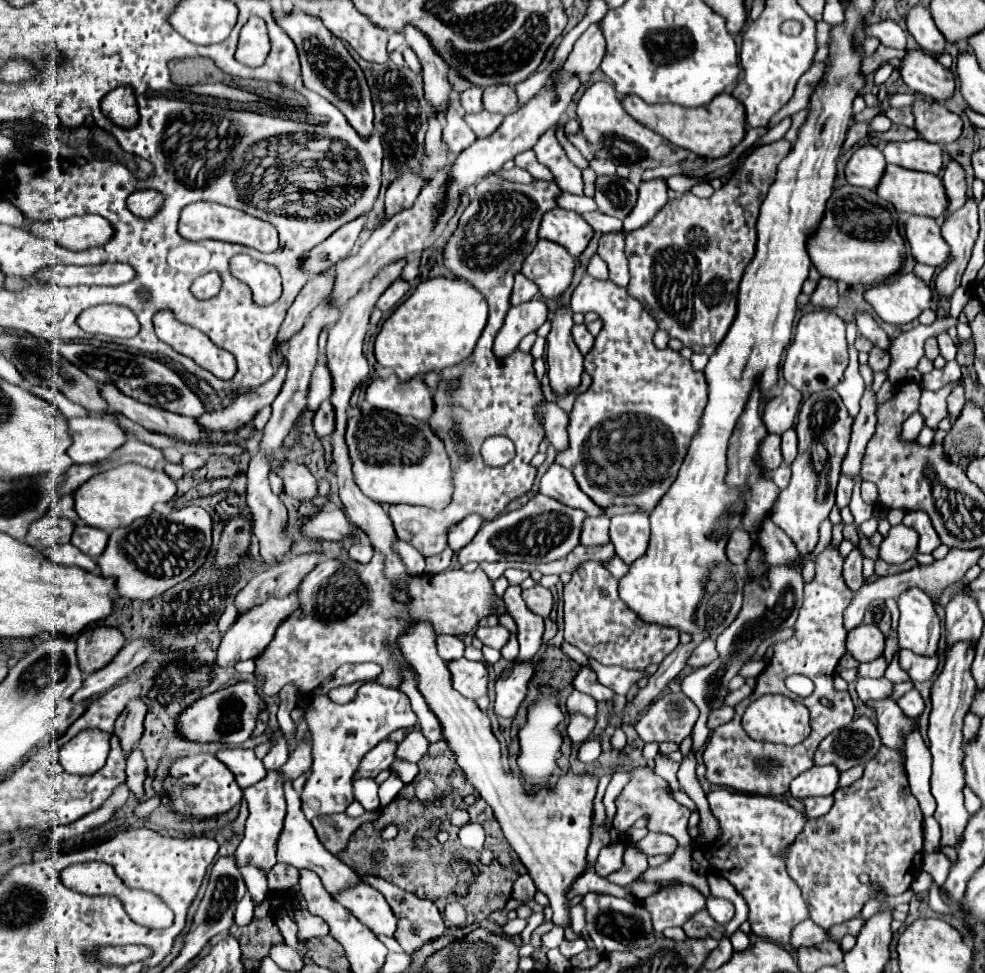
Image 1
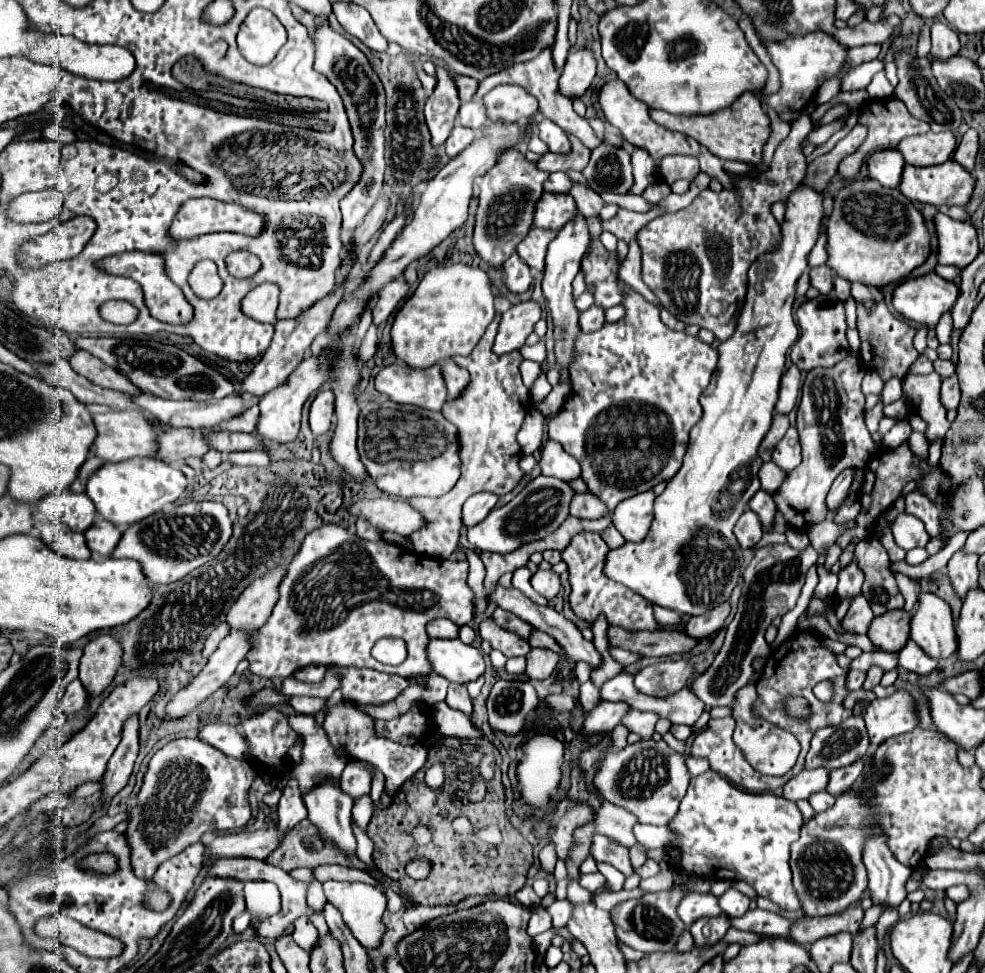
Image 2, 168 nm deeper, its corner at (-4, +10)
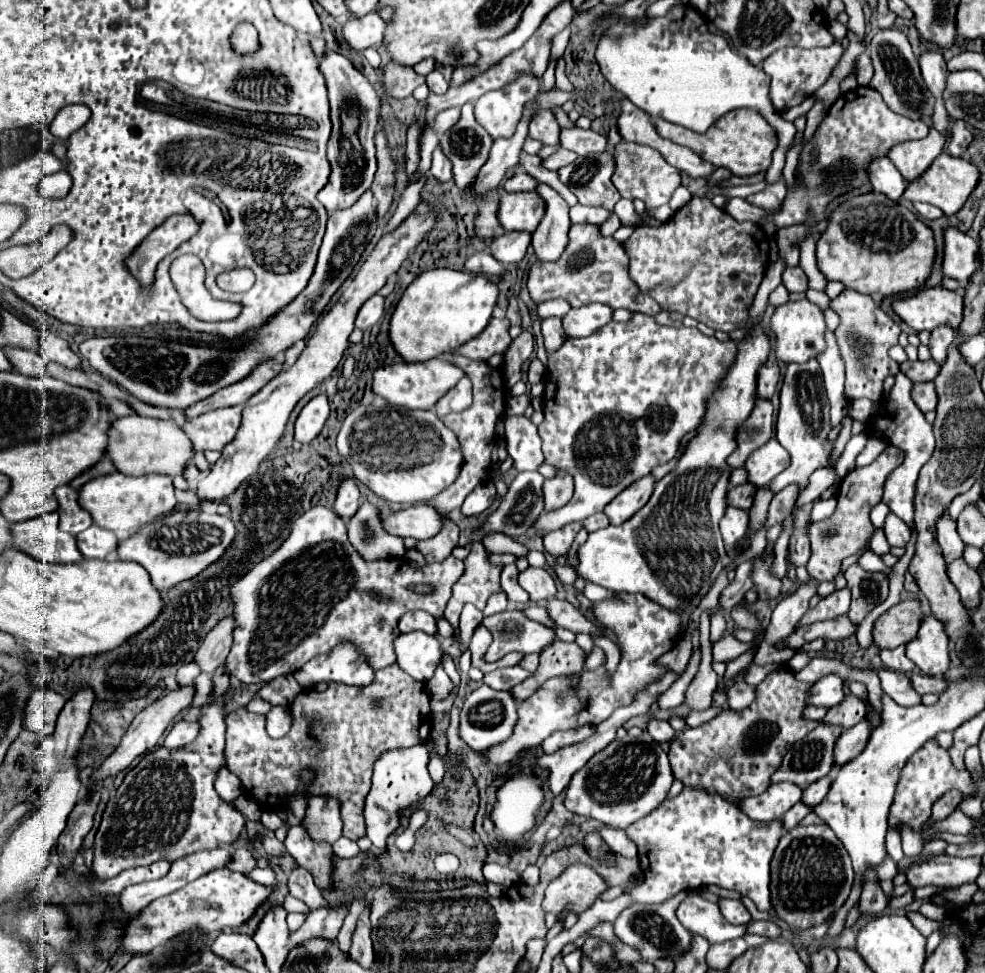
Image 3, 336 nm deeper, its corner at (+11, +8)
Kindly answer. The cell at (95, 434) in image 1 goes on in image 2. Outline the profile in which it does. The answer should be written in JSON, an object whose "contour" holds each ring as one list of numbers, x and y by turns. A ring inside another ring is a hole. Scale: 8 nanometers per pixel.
{"contour":[[108,411,102,415,94,415,94,427,96,427,96,439,90,447,90,455,96,455,104,461,126,461,130,457,154,457,156,453,156,437,158,429,138,411]]}

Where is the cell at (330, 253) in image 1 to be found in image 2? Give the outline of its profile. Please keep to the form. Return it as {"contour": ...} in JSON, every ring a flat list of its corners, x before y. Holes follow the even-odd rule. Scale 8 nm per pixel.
{"contour":[[316,17,316,29,314,29,314,47,316,47,316,59,314,59,314,69,322,75,326,75,326,79,338,89,350,125,352,125,352,133,354,133,354,151,358,155,358,159,364,165,364,173,360,183,340,201,340,209,342,209,342,231,354,231,356,225,362,223,364,215,372,209,372,205,376,203,376,199,380,197,380,189,382,189,382,177,384,177,384,89,382,83,378,79,378,75,374,73,372,65,368,63,366,55,354,45,350,43,344,35,336,33,330,23,328,17]]}

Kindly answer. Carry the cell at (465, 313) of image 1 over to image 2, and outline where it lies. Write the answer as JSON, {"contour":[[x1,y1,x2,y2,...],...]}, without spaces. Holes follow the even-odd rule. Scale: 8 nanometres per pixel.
{"contour":[[444,265,430,269,416,291,398,309,392,323,392,351,408,367,430,367,454,355,470,355,494,319,492,283,482,269]]}

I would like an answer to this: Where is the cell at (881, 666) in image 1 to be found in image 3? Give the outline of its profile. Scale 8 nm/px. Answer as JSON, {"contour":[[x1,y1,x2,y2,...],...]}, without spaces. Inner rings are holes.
{"contour":[[855,695,845,697,845,701,833,709,827,711,827,715,821,719,823,725,837,725,841,729,849,729,855,723,865,719,865,707,863,701]]}

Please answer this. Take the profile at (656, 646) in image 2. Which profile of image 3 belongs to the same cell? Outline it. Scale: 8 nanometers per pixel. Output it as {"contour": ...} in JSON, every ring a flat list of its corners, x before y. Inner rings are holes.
{"contour":[[551,599,551,601,547,601,545,609,547,609,547,615,553,619,553,623,557,627,565,627,565,629,569,629,573,633,587,633,587,635,591,635,591,633,595,633,595,635,603,633,593,621,587,621,579,613,579,609,573,607,569,601]]}

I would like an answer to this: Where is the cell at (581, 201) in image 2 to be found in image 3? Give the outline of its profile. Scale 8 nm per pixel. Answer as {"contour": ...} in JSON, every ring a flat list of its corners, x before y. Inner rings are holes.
{"contour":[[521,153,519,157,519,165,525,173,529,173,535,181,541,181,541,183,547,183,551,185,569,205,577,205,577,197,559,181,559,175,557,171,549,171,541,165,541,159,537,155,527,155,527,153]]}

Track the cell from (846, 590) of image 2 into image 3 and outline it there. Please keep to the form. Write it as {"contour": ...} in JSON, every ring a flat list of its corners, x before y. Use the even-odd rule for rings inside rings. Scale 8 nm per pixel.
{"contour":[[845,587,841,591,835,591,829,597,821,599,819,605,813,611,805,613,799,623,809,625,809,623,815,623,815,621,821,621,821,619,833,619,833,615,847,615,849,613,849,603,851,603,851,593]]}

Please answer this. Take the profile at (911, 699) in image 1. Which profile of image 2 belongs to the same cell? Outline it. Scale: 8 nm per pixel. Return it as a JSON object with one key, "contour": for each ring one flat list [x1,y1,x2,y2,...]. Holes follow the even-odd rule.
{"contour":[[896,691,890,697,874,699,864,715,870,743,878,747,888,737,908,733,918,727,918,699,908,691]]}

